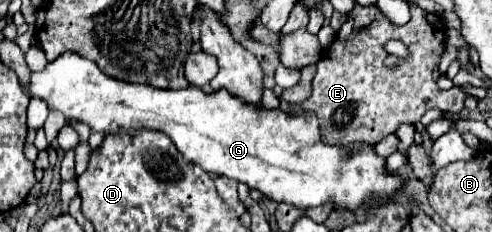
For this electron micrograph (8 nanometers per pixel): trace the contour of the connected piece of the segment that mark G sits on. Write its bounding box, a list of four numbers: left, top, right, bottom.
[29,53,403,211]

